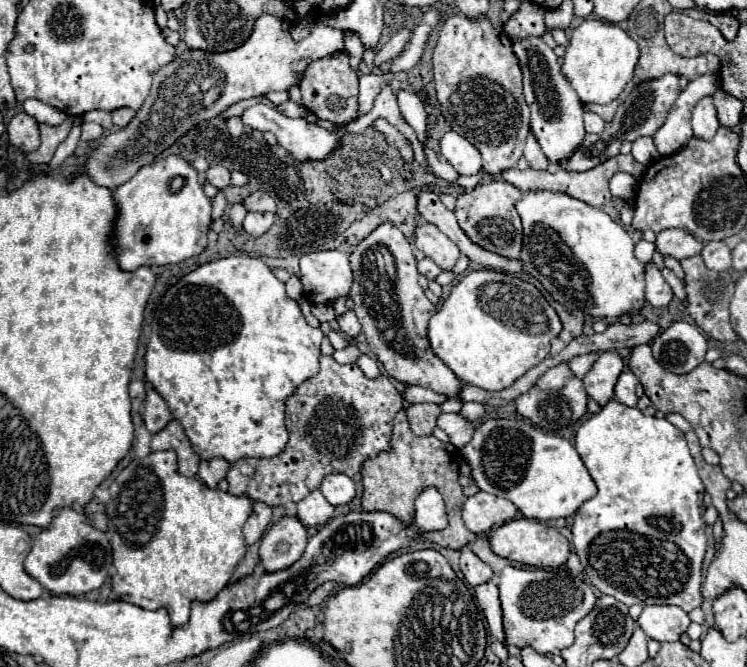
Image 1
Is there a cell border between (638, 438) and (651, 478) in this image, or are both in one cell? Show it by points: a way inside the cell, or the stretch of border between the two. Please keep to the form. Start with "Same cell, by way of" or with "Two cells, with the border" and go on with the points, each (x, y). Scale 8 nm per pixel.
Same cell, by way of (656, 451)

